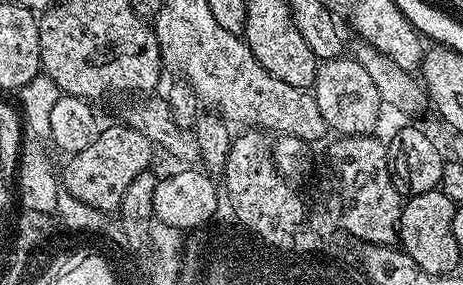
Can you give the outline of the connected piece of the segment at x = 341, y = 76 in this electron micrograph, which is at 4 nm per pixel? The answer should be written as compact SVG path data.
M339 57L319 62L318 75L314 78L312 94L327 128L339 136L374 135L377 132L378 118L384 112L380 93L376 93L368 71L357 63L353 57Z

